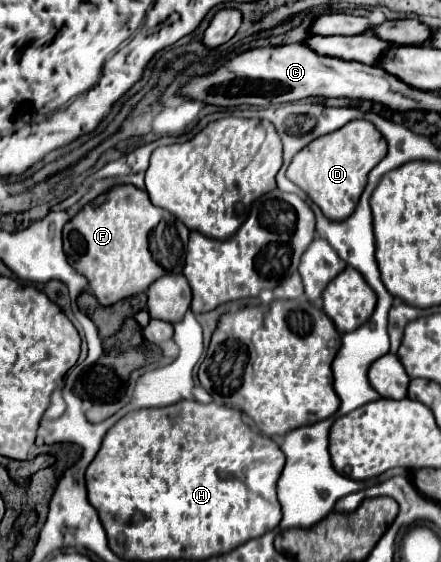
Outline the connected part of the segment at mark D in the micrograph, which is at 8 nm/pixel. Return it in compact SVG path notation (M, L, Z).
M355 119L329 135L313 139L305 149L301 149L289 163L287 177L319 205L327 219L343 221L355 211L367 185L369 171L385 157L385 153L387 141L375 125L365 119Z

